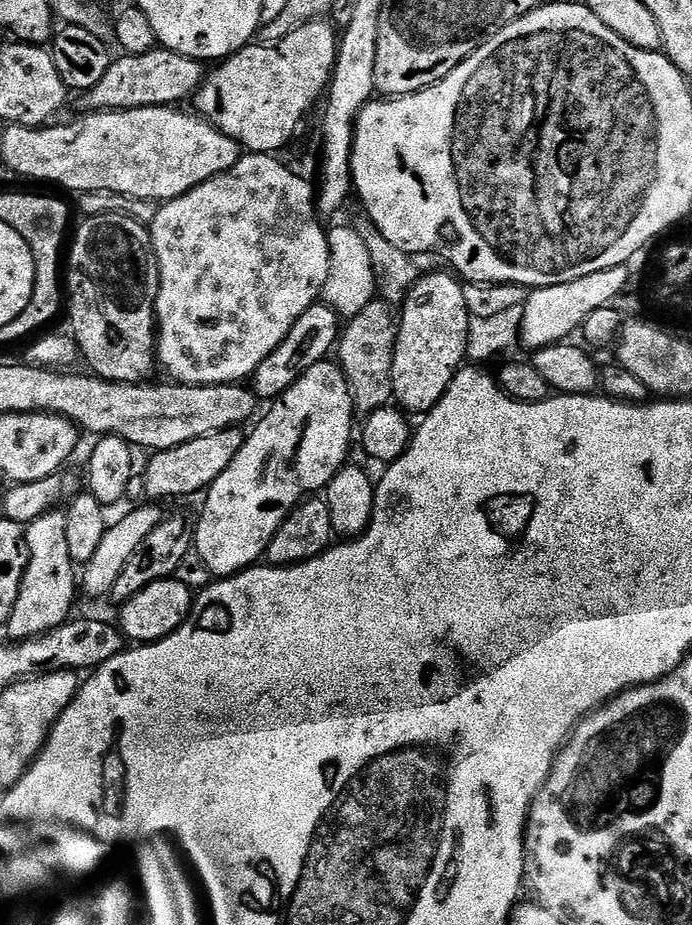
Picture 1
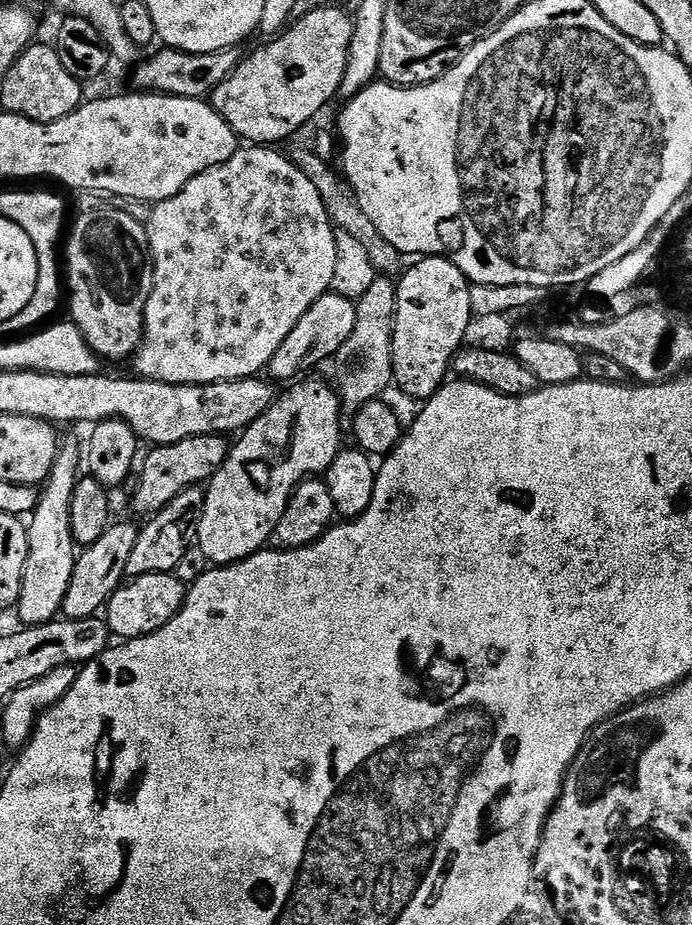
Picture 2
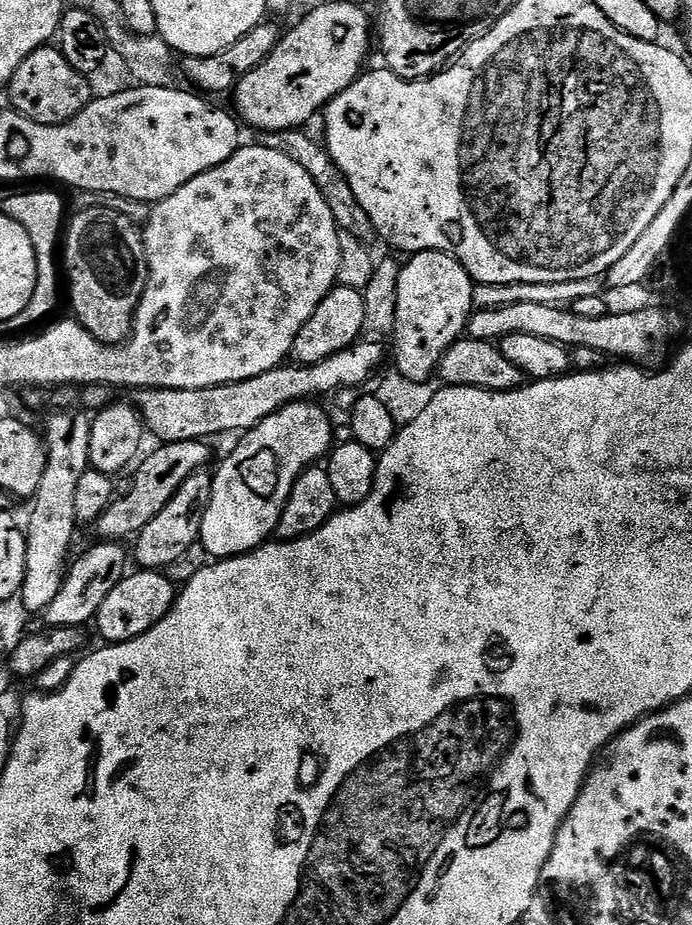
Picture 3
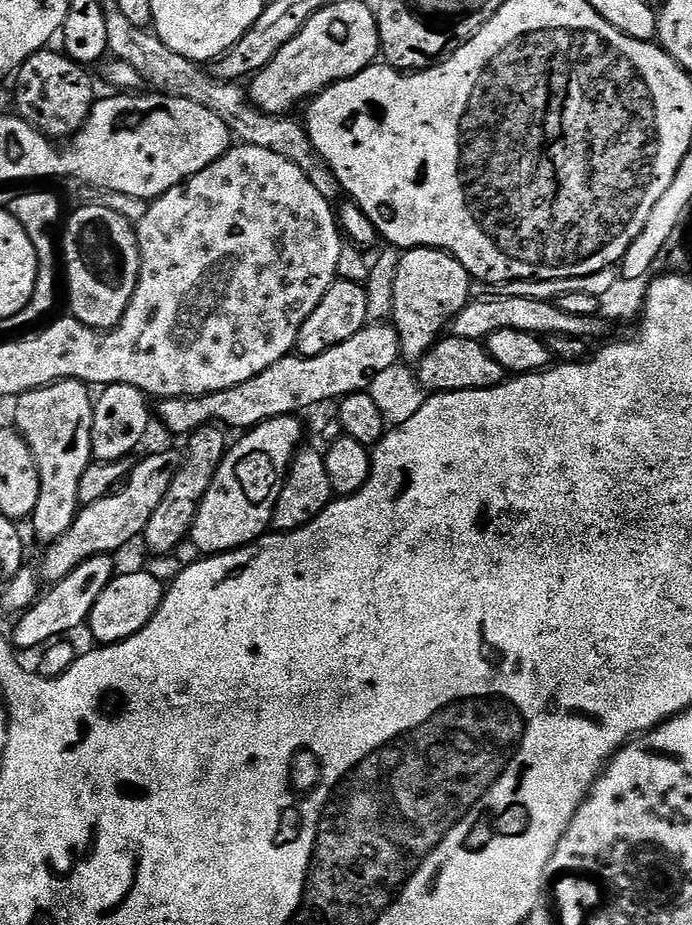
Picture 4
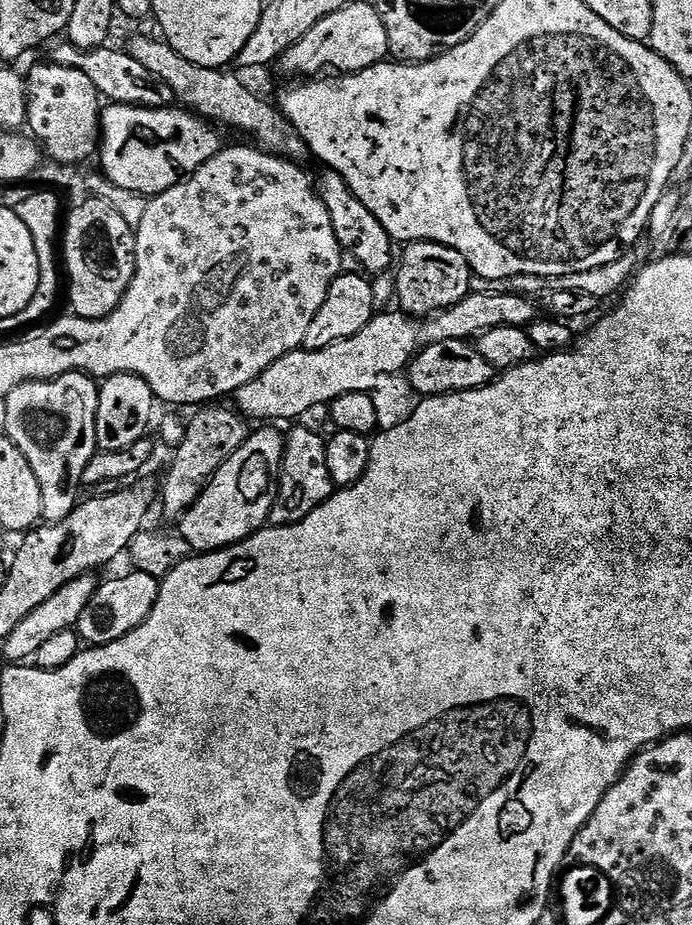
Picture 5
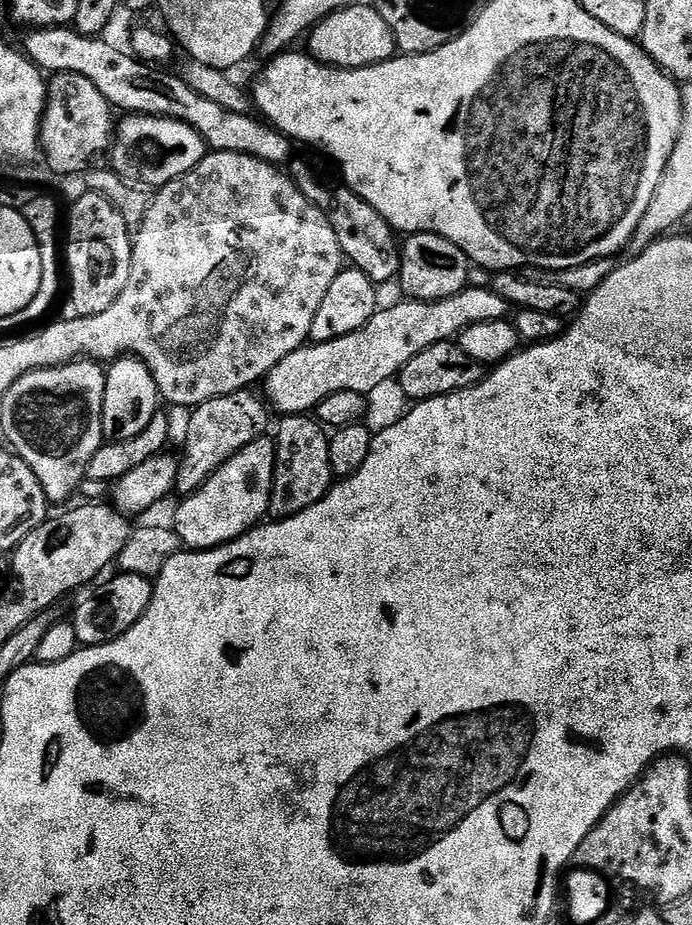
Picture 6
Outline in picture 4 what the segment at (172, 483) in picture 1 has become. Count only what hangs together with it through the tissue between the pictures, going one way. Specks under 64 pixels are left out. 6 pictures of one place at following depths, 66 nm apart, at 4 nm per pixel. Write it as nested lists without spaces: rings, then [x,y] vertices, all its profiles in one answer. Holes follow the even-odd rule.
[[[156,452],[137,463],[128,473],[126,490],[121,495],[109,494],[106,498],[98,498],[94,502],[83,505],[76,513],[76,520],[62,534],[62,538],[51,541],[44,552],[44,565],[40,572],[48,579],[49,585],[57,584],[70,570],[74,570],[82,562],[92,556],[107,556],[116,554],[119,548],[124,548],[132,539],[143,537],[146,522],[150,522],[150,514],[158,510],[166,490],[170,490],[170,482],[174,482],[176,469],[182,463],[181,453]]]

